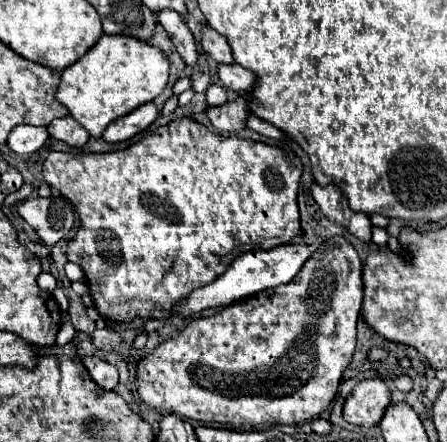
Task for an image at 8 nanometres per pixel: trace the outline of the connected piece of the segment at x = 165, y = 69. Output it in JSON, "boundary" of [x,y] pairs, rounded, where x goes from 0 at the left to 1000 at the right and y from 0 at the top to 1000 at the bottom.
{"boundary":[[[230,77],[186,131],[141,158],[128,226],[141,231],[154,244],[154,258],[217,312],[253,271],[347,226],[374,195],[378,154],[374,122],[351,104],[266,77]]]}

